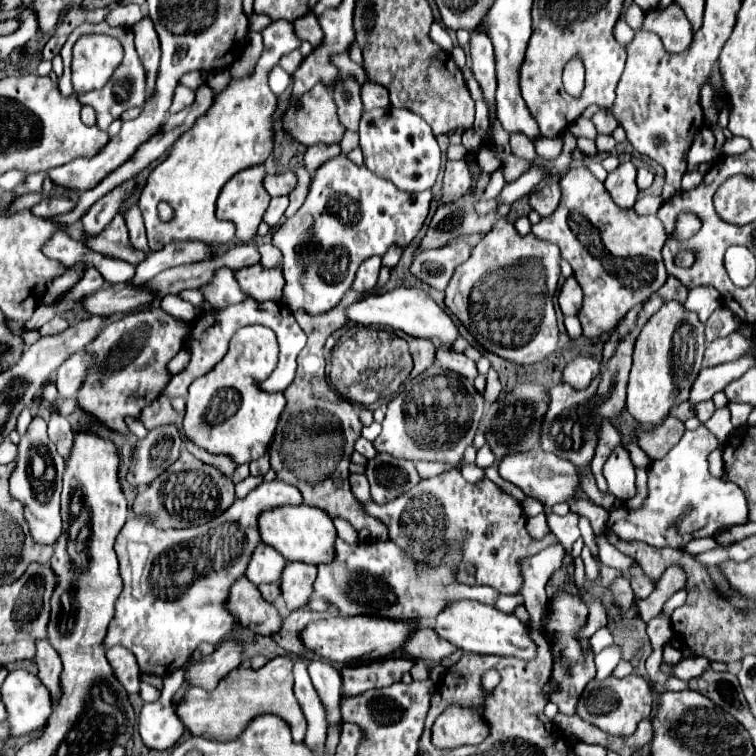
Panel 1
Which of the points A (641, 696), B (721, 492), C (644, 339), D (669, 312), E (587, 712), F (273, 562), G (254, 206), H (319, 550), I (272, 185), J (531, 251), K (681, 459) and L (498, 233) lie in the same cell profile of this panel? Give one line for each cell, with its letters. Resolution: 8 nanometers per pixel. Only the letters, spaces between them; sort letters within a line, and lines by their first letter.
A E
B K
C D
F
G
H
I
J L

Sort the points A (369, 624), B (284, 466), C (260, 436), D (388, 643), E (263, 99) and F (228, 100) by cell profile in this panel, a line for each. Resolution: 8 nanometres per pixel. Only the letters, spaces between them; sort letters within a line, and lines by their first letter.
A D
B
C
E F

